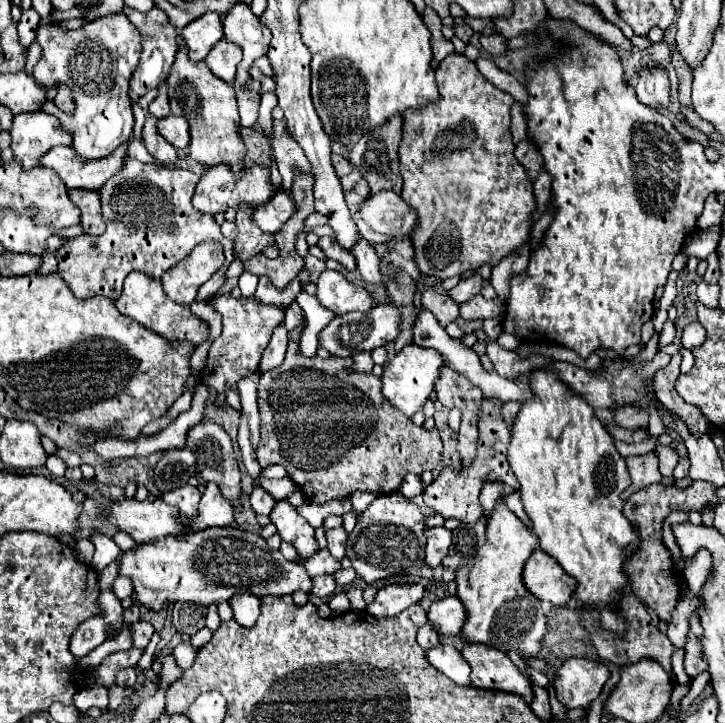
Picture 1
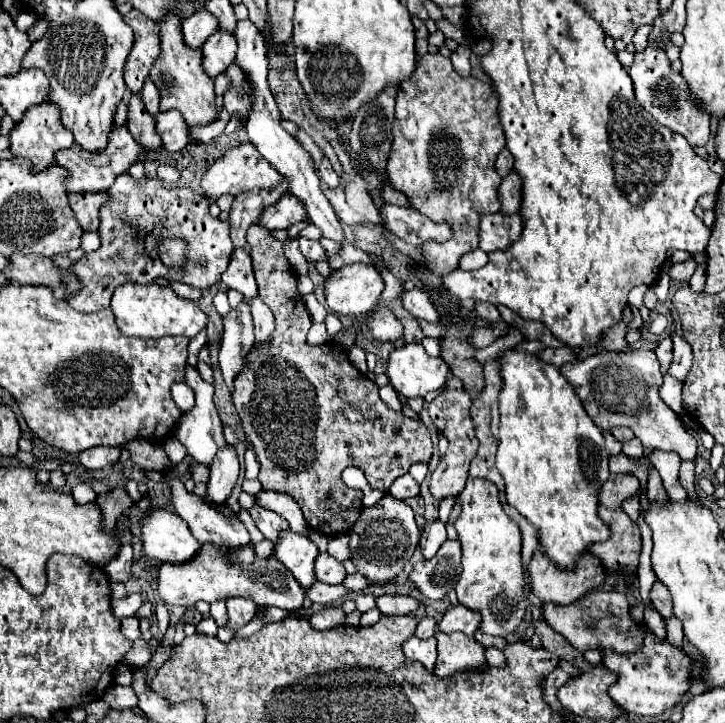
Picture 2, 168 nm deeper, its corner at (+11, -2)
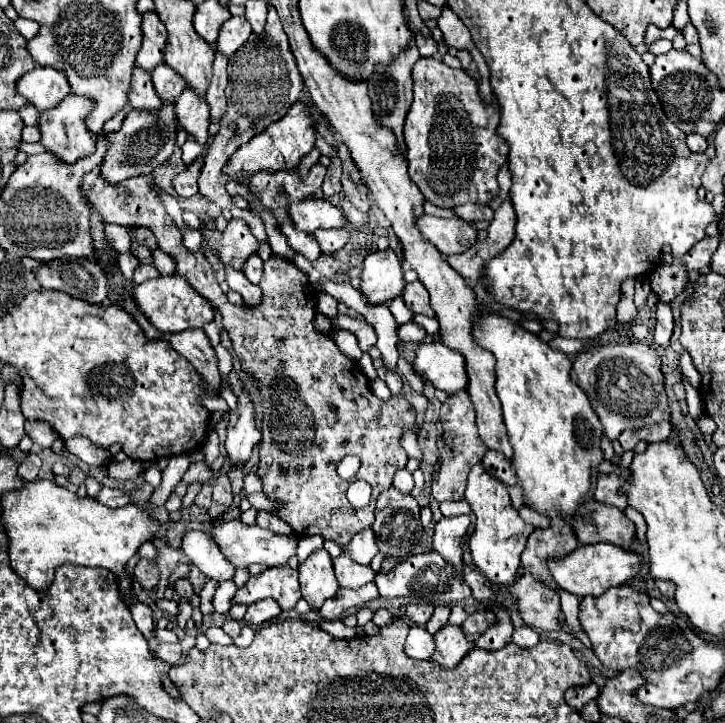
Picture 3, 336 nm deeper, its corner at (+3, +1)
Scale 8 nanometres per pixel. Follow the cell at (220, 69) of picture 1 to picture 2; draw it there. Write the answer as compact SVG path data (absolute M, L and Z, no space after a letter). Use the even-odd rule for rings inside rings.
M217 28L207 38L207 42L203 46L203 66L205 66L205 72L211 78L219 76L235 60L235 52L237 52L235 36L229 34L227 30Z

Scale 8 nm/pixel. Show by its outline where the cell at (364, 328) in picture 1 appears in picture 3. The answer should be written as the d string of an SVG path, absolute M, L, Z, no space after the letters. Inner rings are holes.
M405 323L403 325L403 341L413 341L419 343L425 337L425 329L419 327L417 323Z

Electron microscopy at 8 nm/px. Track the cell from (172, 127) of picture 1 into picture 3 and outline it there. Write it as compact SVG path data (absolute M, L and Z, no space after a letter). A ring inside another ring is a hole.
M183 91L175 103L175 113L179 125L187 131L187 135L195 137L197 143L207 143L207 127L209 127L209 105L205 99L197 99L193 91Z

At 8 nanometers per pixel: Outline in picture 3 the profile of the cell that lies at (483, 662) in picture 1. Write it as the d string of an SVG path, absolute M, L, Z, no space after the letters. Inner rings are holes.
M449 623L441 631L437 631L437 635L433 635L433 639L435 639L437 649L435 649L431 661L439 663L445 669L457 667L457 663L475 647L475 643L469 641L459 627L449 625Z

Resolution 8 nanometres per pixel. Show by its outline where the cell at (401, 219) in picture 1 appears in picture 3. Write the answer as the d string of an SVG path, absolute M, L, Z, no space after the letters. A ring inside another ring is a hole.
M421 215L421 217L415 219L415 227L445 257L469 249L475 243L475 239L477 239L475 227L469 225L463 219L439 219L439 217Z

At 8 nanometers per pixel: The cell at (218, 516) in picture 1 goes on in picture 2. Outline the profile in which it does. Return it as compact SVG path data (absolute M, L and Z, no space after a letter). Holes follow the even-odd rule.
M225 444L225 448L221 448L217 452L217 458L213 458L211 462L211 478L207 484L207 494L213 504L223 504L229 498L237 482L237 476L239 476L239 460L235 446Z

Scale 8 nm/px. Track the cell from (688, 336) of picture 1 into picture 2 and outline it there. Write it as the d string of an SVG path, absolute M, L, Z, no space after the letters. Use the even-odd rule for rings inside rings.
M675 332L671 334L671 338L673 338L673 362L671 362L667 374L683 382L685 376L687 376L687 372L689 372L689 368L691 368L693 354L691 354L691 348L685 342L685 338L677 336Z

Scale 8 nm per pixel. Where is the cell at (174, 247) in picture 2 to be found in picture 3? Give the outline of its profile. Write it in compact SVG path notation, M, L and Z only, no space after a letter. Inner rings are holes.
M99 167L87 173L81 181L81 195L85 203L101 215L105 223L115 223L123 227L147 227L155 231L159 247L171 255L177 263L177 275L189 281L189 285L199 291L215 309L219 309L222 316L222 325L229 333L233 341L235 357L241 363L241 369L251 375L257 383L261 403L263 403L263 421L261 421L261 443L259 443L259 469L257 475L263 481L263 493L269 499L283 501L283 509L277 511L281 519L285 519L297 535L321 535L323 539L333 539L341 549L349 539L373 525L375 519L375 501L381 491L389 489L393 483L393 475L397 469L403 469L409 461L405 449L401 447L401 437L405 429L411 429L419 435L419 427L415 423L415 409L413 405L403 399L401 395L393 395L389 401L383 401L373 395L371 381L361 373L359 363L349 359L339 351L339 347L333 343L333 339L325 333L319 333L313 327L315 319L315 289L309 283L309 277L293 263L279 255L271 255L269 261L265 261L265 273L259 283L262 289L263 299L257 307L245 307L235 305L227 301L225 293L221 291L211 263L207 261L203 249L189 251L183 245L183 237L175 225L175 221L165 213L161 201L149 187L149 177L133 177L125 183L109 185L101 179ZM345 455L357 455L361 459L361 467L355 475L355 479L369 481L373 487L371 503L363 509L355 509L345 493L349 487L349 481L341 479L337 475L337 465Z

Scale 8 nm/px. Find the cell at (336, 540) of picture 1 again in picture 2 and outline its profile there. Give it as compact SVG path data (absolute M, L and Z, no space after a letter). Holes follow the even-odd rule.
M335 534L329 538L329 554L337 558L339 562L345 562L351 558L349 550L349 536L347 534Z

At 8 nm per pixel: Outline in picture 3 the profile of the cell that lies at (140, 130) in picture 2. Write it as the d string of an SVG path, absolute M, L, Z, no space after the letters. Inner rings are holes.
M139 67L133 69L129 103L137 111L159 111L163 105L161 99L157 99L157 93L153 91L151 75L147 71L141 71Z

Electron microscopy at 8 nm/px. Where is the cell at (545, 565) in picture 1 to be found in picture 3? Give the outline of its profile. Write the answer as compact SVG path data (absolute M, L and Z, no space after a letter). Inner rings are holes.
M595 543L595 545L577 545L575 551L571 551L565 557L555 557L547 561L547 567L555 579L555 583L577 595L577 597L585 597L585 595L603 595L609 587L617 587L627 583L641 567L641 557L633 551L625 551L619 549L617 545L611 543Z

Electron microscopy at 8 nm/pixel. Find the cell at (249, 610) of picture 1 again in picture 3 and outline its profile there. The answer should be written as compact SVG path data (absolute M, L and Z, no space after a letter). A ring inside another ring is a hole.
M263 599L259 603L253 603L247 607L247 615L245 615L245 621L249 625L261 625L273 617L277 617L281 613L281 607L277 605L277 601L273 599Z

